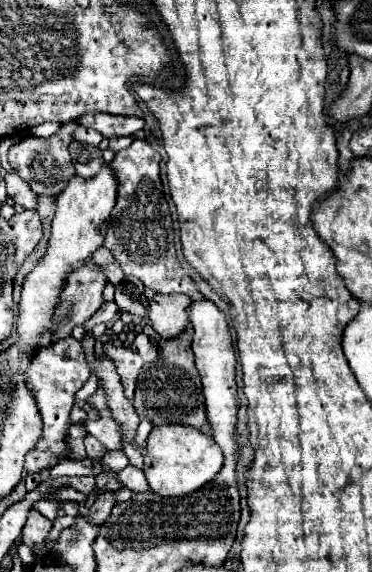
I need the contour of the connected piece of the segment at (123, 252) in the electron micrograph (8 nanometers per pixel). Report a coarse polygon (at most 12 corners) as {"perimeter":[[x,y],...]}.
{"perimeter":[[134,140],[104,248],[126,276],[200,300],[176,258],[162,156]]}

